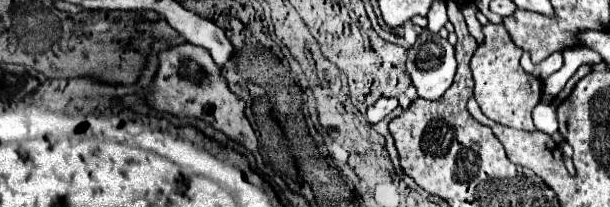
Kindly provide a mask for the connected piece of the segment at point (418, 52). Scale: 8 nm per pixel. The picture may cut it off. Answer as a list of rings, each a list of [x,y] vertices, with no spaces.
[[[421,34],[409,48],[407,74],[411,76],[419,98],[439,100],[453,84],[456,72],[454,46],[439,34]]]

